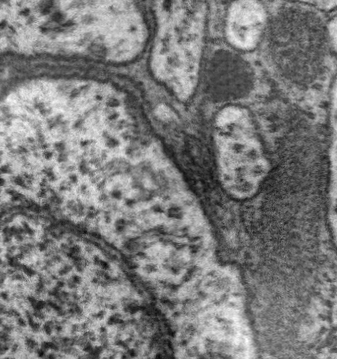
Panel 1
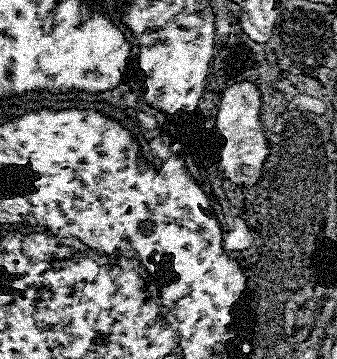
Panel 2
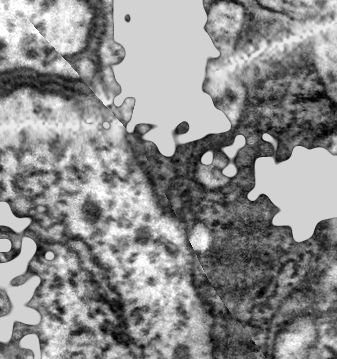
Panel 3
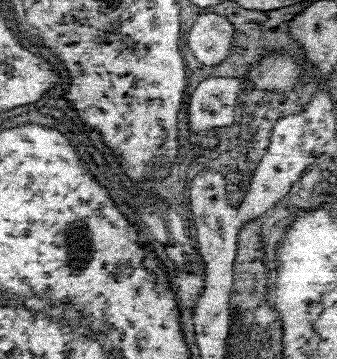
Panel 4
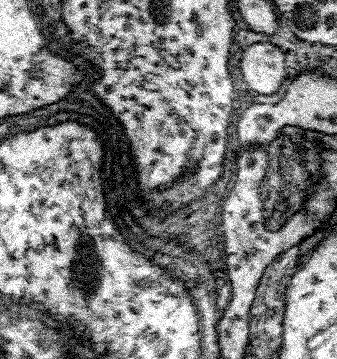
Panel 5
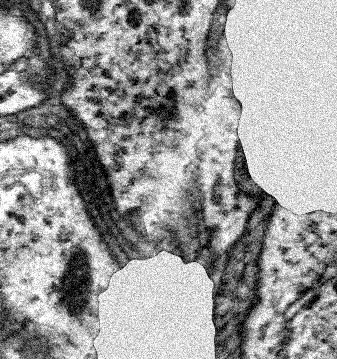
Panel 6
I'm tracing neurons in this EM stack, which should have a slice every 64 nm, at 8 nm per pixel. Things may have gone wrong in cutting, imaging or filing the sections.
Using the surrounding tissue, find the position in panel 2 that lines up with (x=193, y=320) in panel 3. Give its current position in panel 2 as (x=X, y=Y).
(x=220, y=294)

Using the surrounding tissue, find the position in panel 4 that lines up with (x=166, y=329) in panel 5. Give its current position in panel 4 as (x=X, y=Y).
(x=141, y=321)

